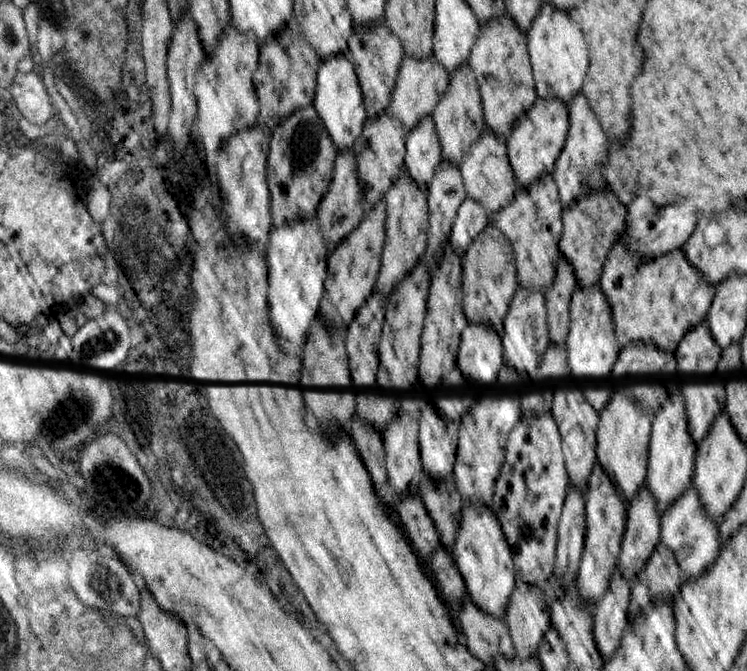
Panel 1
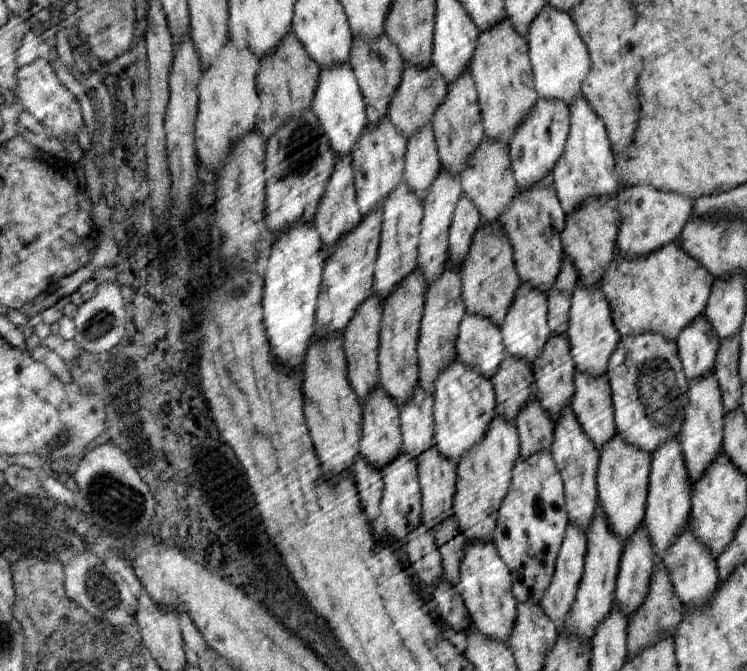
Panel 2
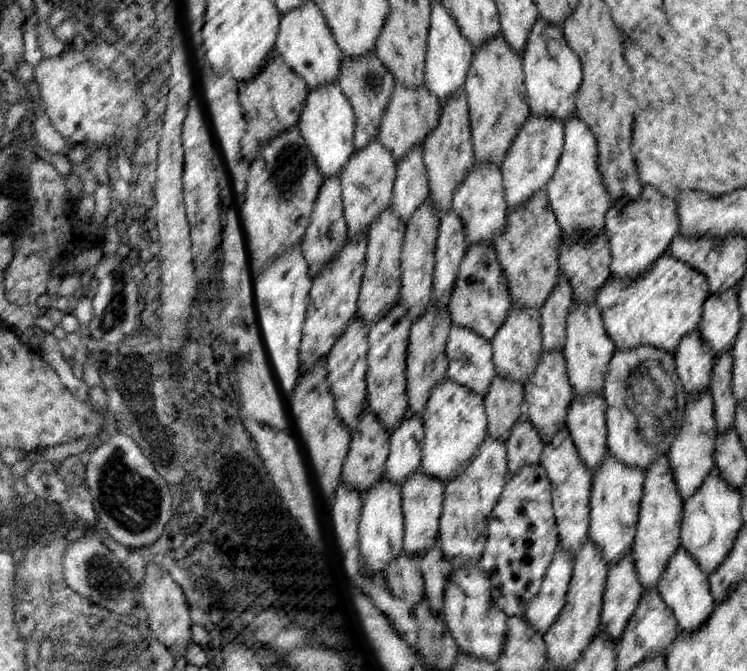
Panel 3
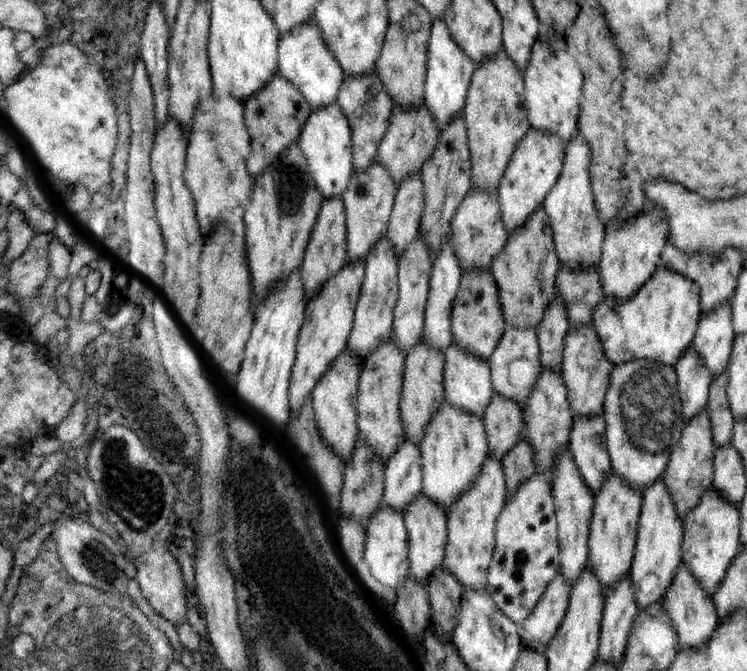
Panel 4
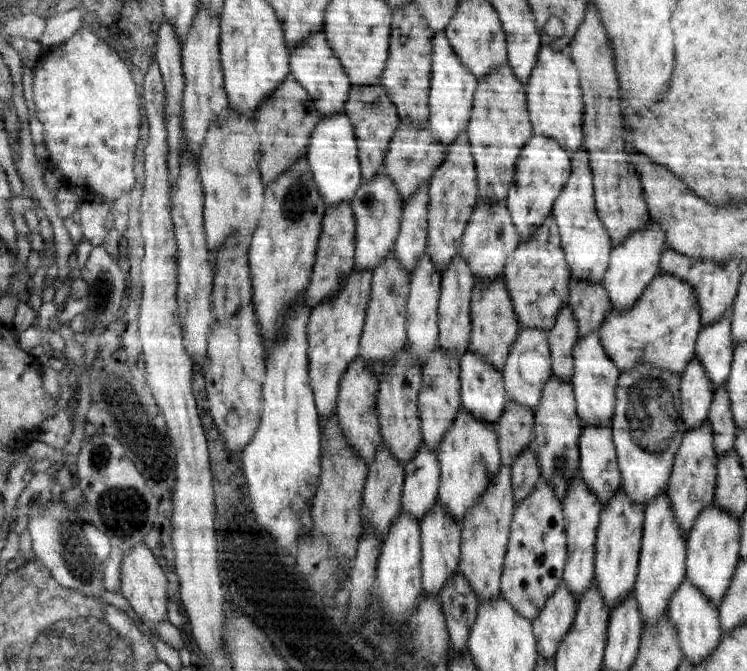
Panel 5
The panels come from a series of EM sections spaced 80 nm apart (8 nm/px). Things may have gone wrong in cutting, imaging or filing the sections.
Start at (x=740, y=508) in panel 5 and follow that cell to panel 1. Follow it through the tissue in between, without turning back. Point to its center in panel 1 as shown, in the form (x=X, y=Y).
(x=742, y=398)

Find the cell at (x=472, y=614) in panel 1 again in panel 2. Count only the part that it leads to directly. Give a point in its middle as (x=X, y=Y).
(x=493, y=659)

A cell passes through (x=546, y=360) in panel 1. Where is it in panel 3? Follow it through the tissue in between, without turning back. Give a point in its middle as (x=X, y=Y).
(x=549, y=394)

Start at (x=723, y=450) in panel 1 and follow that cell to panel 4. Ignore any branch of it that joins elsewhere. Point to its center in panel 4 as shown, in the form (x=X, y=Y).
(x=713, y=535)

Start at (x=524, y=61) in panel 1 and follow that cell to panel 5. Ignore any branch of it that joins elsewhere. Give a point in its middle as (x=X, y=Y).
(x=502, y=127)

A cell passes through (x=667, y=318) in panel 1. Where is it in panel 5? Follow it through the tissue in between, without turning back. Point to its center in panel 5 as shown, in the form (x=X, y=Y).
(x=662, y=328)

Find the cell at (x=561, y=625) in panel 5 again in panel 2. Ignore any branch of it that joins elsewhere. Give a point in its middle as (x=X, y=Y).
(x=559, y=601)

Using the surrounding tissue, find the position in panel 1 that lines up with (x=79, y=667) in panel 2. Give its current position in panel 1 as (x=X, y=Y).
(x=79, y=657)

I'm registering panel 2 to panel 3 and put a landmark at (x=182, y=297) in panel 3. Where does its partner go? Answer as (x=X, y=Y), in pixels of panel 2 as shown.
(x=170, y=301)

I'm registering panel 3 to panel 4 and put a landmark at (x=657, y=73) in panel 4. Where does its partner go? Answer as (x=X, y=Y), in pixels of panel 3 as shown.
(x=654, y=72)

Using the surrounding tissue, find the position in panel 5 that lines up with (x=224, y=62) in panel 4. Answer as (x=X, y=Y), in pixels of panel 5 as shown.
(x=238, y=52)

